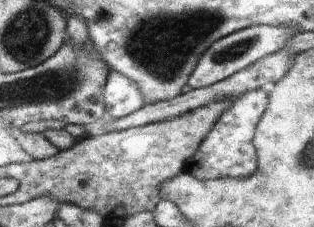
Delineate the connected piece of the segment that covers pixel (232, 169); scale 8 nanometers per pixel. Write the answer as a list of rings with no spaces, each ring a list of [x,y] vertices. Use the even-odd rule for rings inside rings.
[[[262,88],[245,92],[237,101],[233,101],[221,113],[213,129],[207,133],[207,137],[201,141],[195,155],[184,163],[182,171],[188,172],[201,181],[221,177],[243,179],[253,175],[257,171],[257,154],[252,141],[258,121],[267,107],[267,101],[269,101],[269,94]]]

